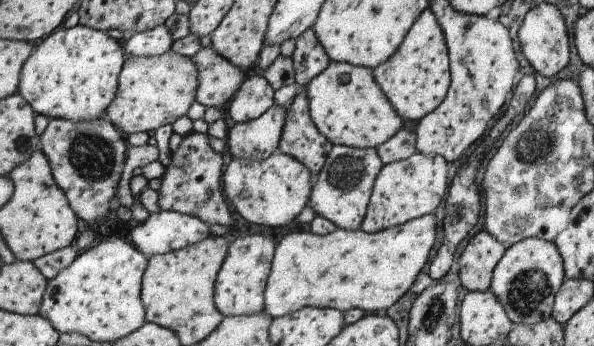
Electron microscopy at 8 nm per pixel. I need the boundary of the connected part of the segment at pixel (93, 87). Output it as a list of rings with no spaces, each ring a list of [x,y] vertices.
[[[80,24],[68,29],[60,28],[40,42],[23,64],[17,92],[36,115],[73,121],[104,119],[107,108],[116,96],[119,74],[125,60],[132,55],[160,56],[171,50],[173,42],[165,25],[135,33],[124,42],[112,39],[106,31]]]

